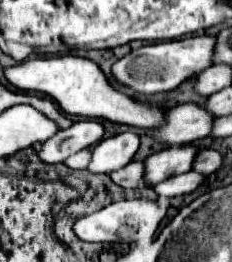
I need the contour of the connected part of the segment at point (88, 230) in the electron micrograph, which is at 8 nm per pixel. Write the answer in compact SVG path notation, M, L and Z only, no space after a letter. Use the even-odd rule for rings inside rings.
M123 199L107 205L105 209L77 219L73 231L79 239L86 242L135 243L135 241L151 241L165 213L151 199Z

